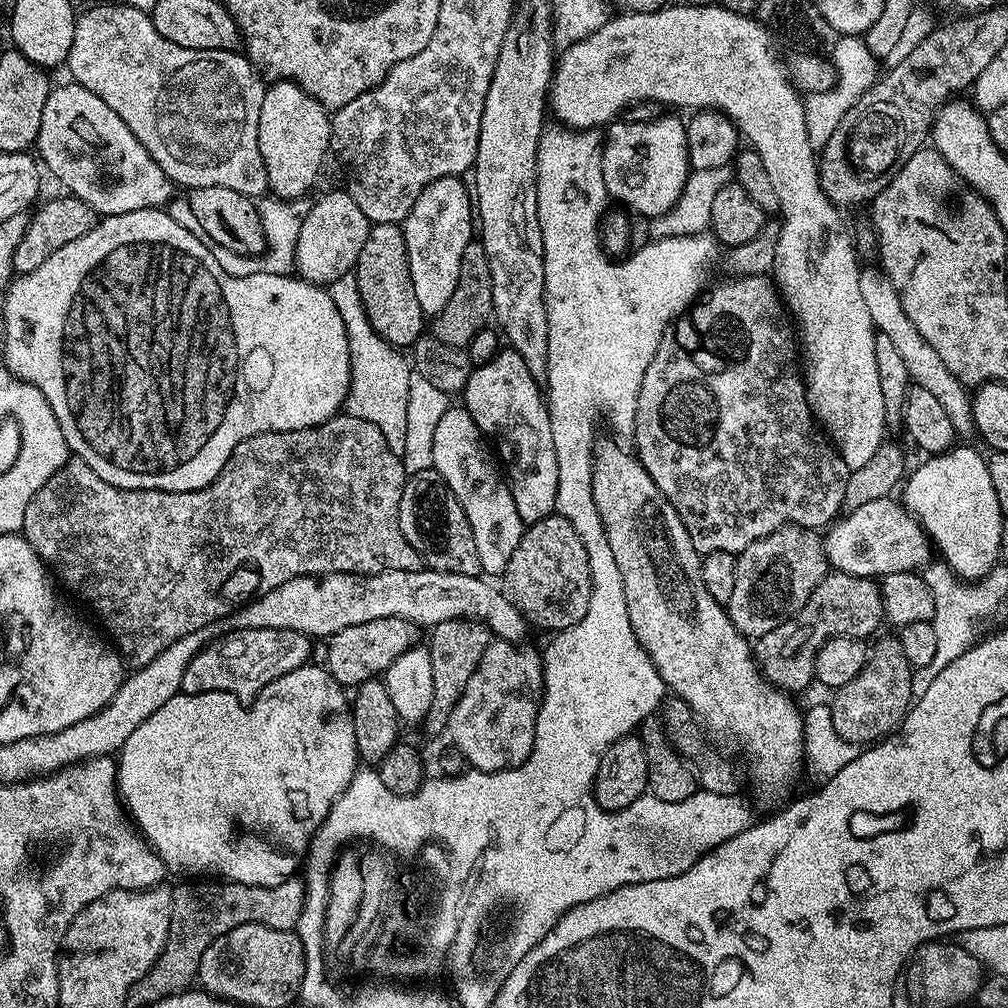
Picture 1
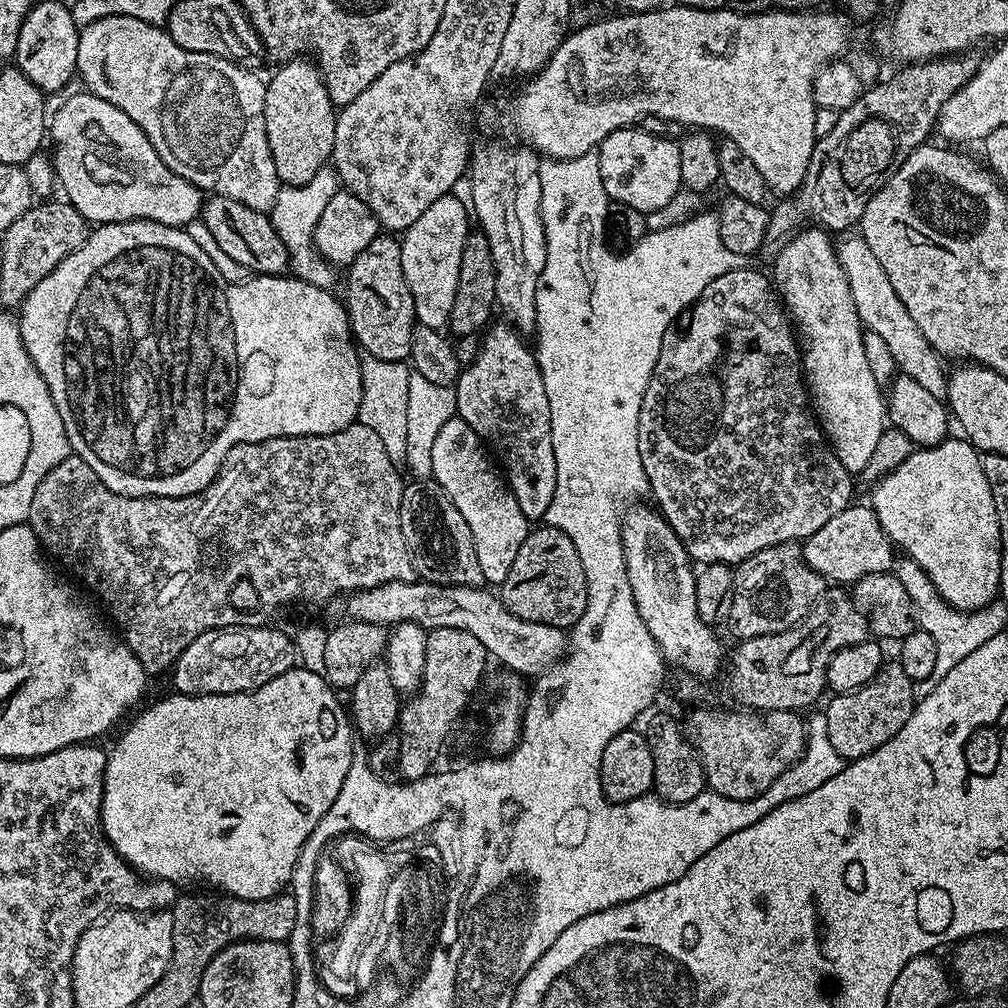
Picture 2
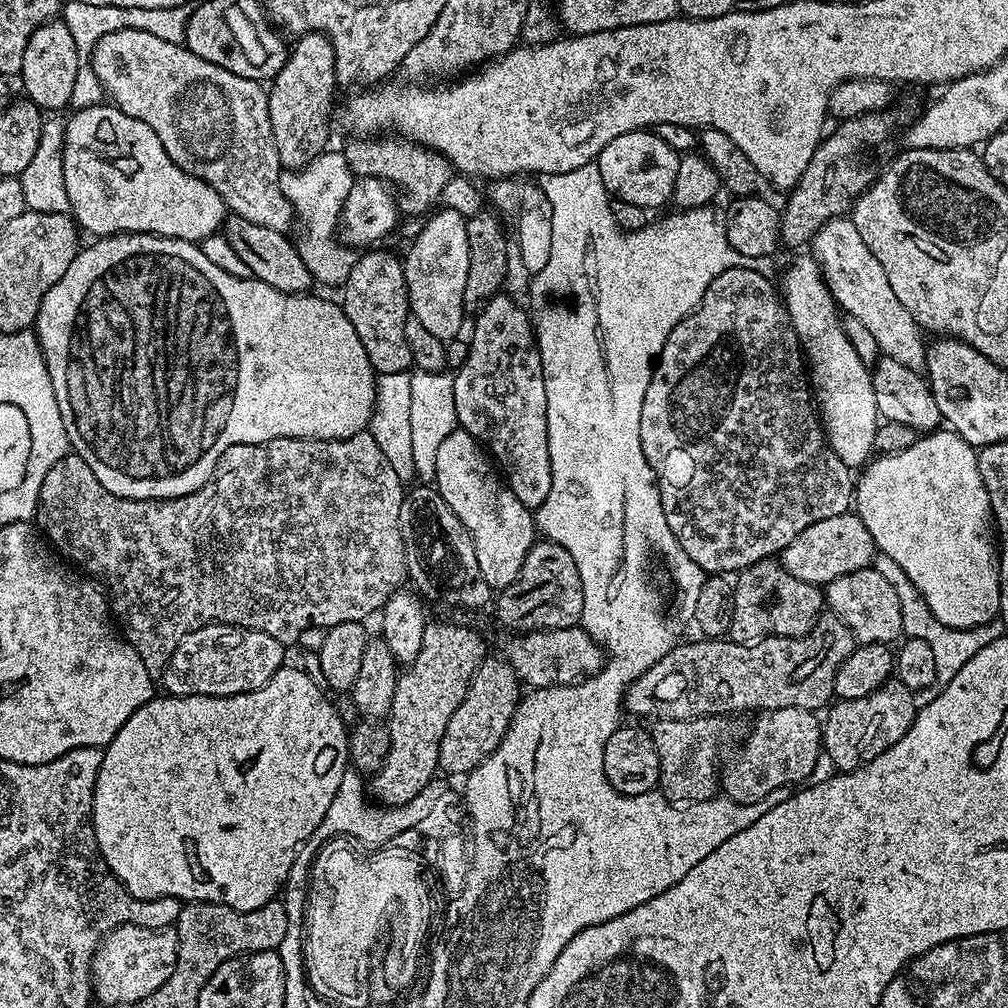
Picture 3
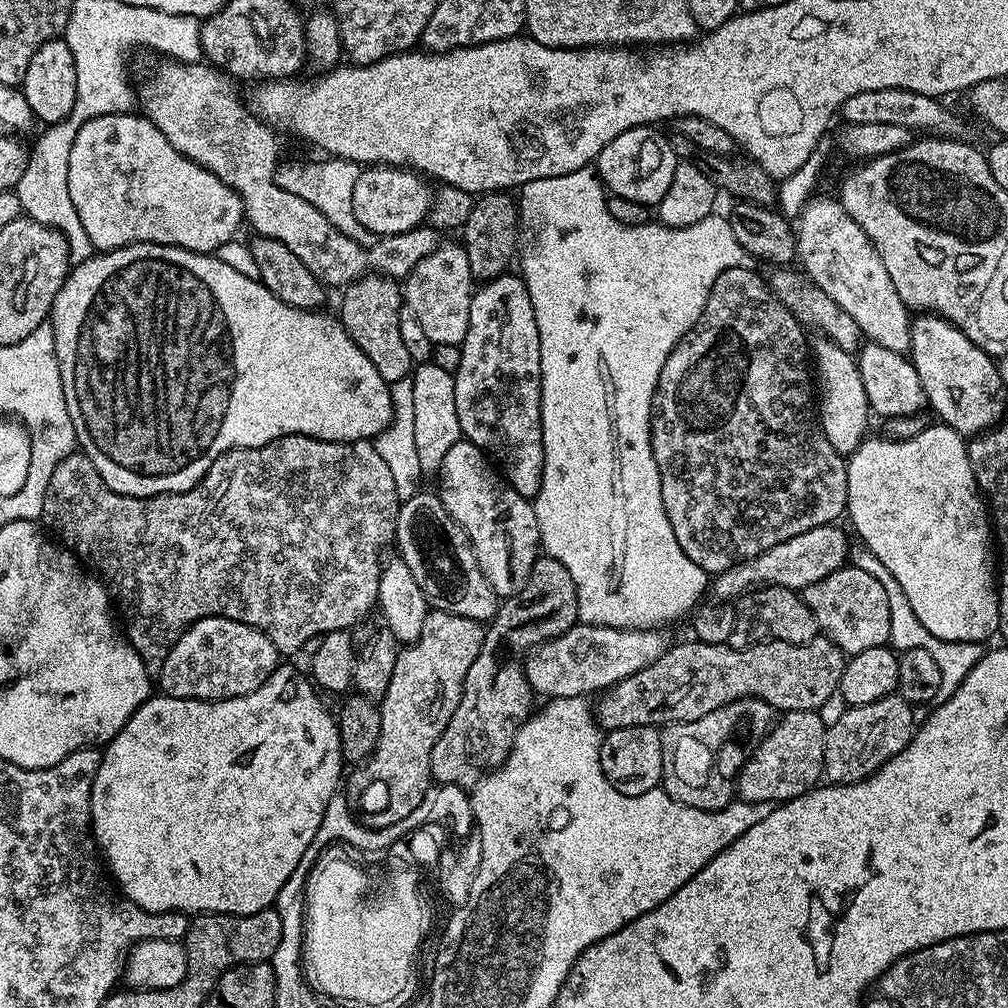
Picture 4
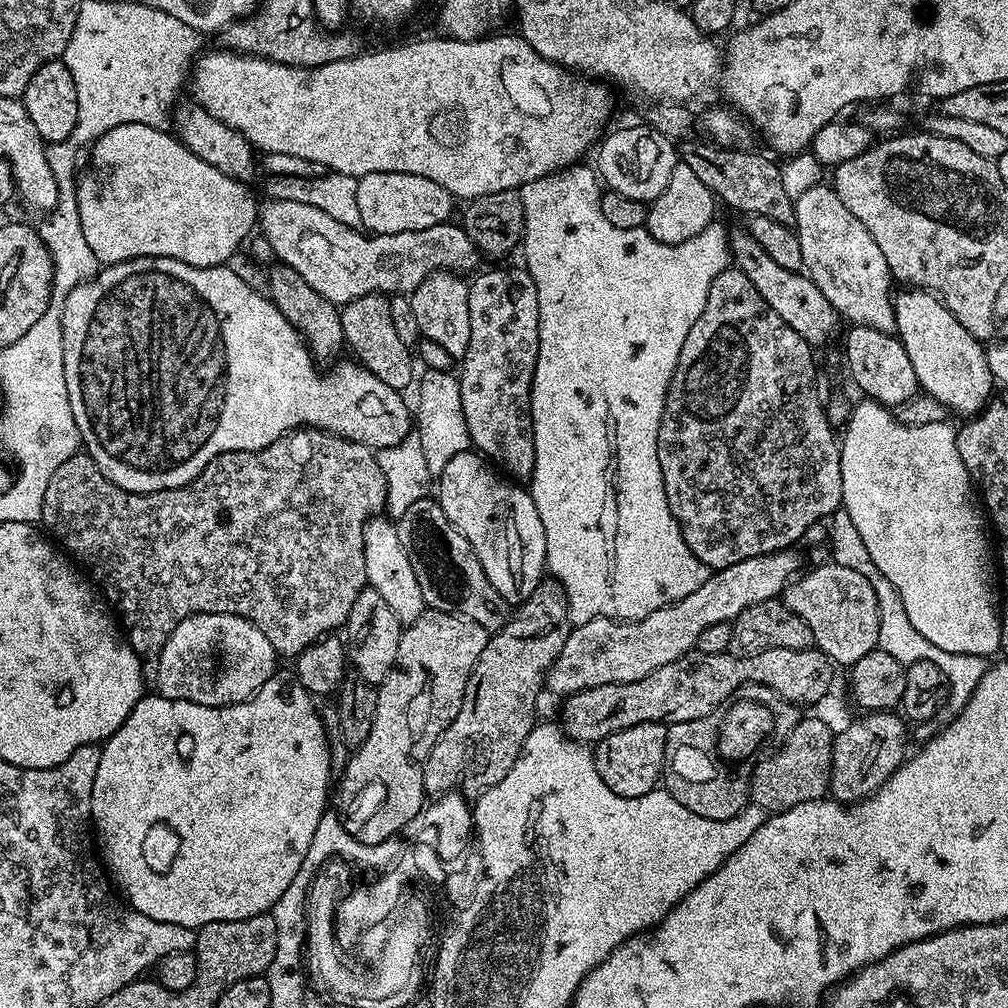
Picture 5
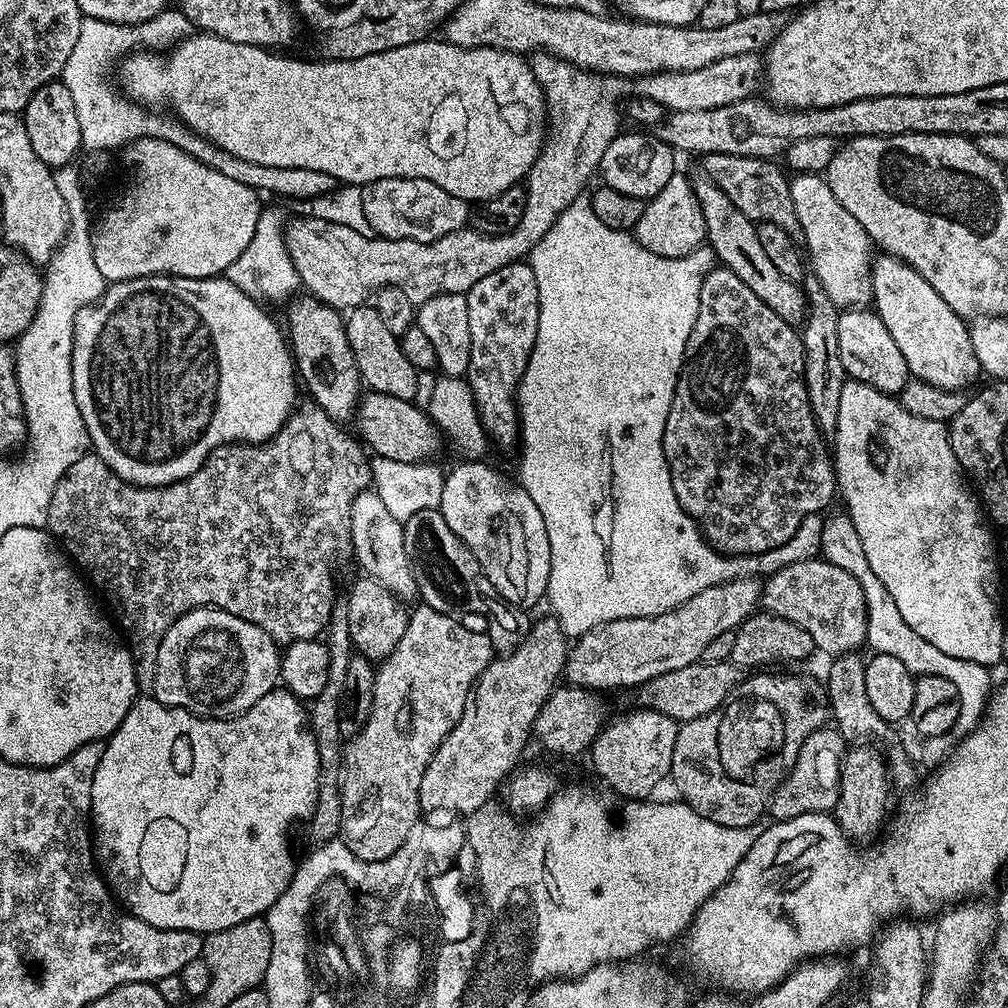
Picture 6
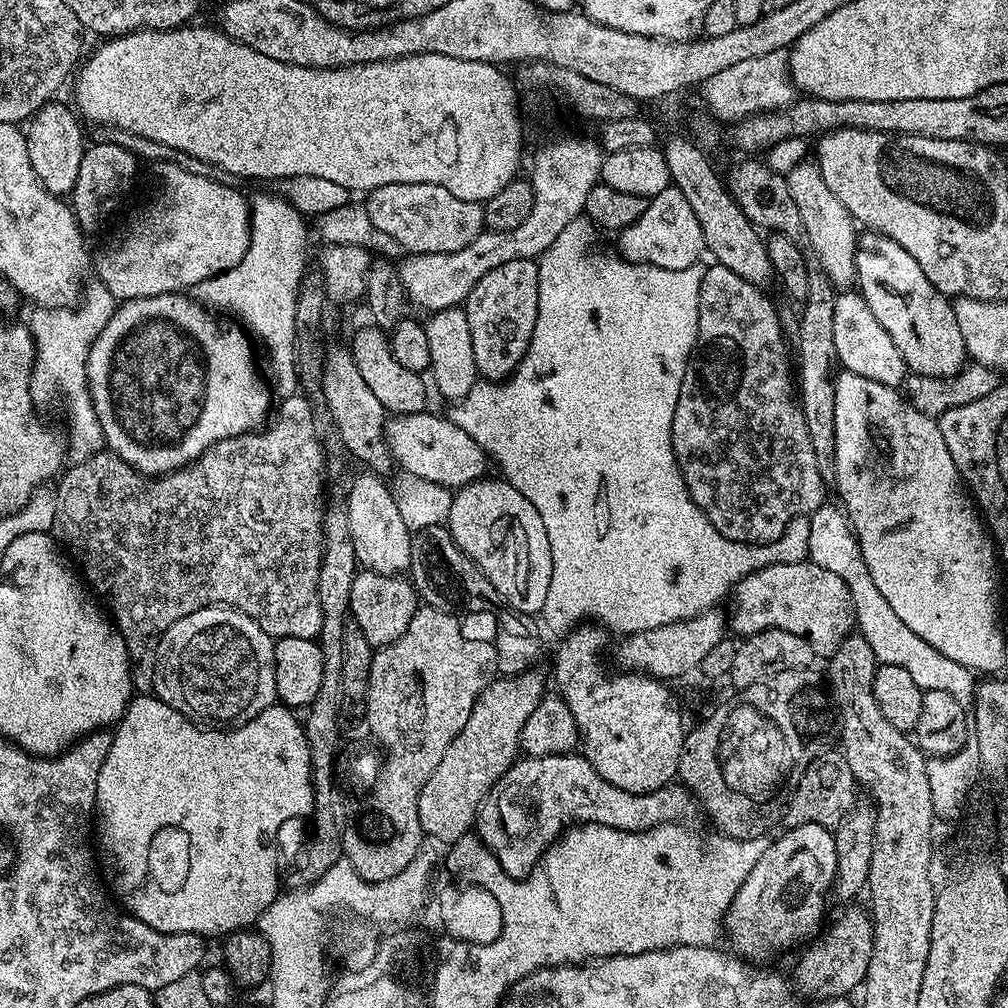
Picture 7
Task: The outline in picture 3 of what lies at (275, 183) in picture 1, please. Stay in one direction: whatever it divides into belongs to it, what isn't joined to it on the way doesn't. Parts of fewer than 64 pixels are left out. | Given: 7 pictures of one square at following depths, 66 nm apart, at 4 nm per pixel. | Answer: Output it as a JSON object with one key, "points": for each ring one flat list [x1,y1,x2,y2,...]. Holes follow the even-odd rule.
{"points":[[305,32,291,45,282,70,270,82,268,109,278,158,285,169,306,167,329,147,328,119,336,96,336,55,332,43,321,32]]}

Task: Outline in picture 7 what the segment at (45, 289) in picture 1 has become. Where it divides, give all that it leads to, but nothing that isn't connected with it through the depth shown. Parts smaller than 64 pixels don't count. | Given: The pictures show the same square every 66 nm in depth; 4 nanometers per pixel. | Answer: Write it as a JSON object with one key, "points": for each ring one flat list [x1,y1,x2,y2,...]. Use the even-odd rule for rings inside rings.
{"points":[[184,292,126,300,88,348,88,394,104,431,107,451,147,476,163,476,186,466,214,442,259,429,269,419,268,388,256,377,249,333,240,326,220,329,211,314,204,304],[431,410,415,412,414,414,396,414,387,421,386,439,388,448,392,452,392,459,400,464,409,476,426,478,428,482,440,484,449,490,463,488,466,484,473,484,485,475,490,468,488,456,447,415,435,416]]}

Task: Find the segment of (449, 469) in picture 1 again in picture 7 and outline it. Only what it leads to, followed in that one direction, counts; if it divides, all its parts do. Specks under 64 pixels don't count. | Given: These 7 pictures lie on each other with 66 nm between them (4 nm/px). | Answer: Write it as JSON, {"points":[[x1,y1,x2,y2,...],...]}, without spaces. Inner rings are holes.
{"points":[[481,478,473,484,455,489,446,527,452,533,456,545,480,567,482,574,486,574,507,607,520,614,539,613,546,602,546,590,550,590,552,573,550,538,546,538,546,526,542,526,542,518,538,510,534,510,530,498,521,494,513,484,503,478,488,479]]}

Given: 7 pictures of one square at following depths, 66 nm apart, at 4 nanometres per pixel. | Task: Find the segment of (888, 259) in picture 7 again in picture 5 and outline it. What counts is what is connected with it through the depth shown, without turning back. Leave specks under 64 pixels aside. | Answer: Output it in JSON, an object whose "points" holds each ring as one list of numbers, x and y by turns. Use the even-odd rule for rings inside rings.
{"points":[[900,290,895,293,894,303,896,306,896,331,895,335,902,342,902,346,906,350,906,354,910,354,910,362,914,365,914,374,918,374,918,382,921,389,927,395,933,396,938,402,942,402,942,406,948,408,949,413,960,415,960,418,971,418,980,412,985,404,992,399,994,395,994,381,992,378,992,371,988,365,988,353,985,345,981,341,975,340,973,336,966,330,966,326,962,326,962,322,958,322,958,318,954,318,954,314,950,314,950,310,944,303,941,302,939,296,927,290]]}

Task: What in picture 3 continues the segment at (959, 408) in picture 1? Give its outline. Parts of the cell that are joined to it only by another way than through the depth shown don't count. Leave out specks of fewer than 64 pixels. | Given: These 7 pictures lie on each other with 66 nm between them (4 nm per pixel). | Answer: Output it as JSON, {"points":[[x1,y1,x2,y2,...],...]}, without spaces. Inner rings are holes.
{"points":[[852,219,826,221,813,237,810,252,820,265,820,273,828,283,837,305,848,316,858,318,858,322,862,322,862,326,874,334,874,342,878,342,881,353,894,358,894,362,910,366,910,370,923,373,928,363,925,333,916,325,914,318,910,318,910,310,898,302,886,278,886,270,882,270,882,262,870,254,870,246,862,242,862,234,858,234,858,226,854,226]]}

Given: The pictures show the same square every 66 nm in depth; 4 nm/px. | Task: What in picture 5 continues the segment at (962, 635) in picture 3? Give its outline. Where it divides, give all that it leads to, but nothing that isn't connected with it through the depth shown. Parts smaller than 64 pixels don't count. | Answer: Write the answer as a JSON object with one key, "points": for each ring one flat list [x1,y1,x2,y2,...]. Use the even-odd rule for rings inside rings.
{"points":[[843,510,837,511,831,517,830,544,831,540,831,559,842,566,850,566,850,570,858,570,858,574,862,574,862,578,866,578,870,582,870,586,874,586,874,594,878,594,878,614,880,615,878,647,886,650,886,654,898,658,898,662,902,662,906,666,922,663,938,666,938,670,946,681,947,691,950,693,950,704,952,700,953,709,963,708,964,703,970,698,970,694,978,686,978,682,988,671,989,661,985,657,974,654,950,654,946,650,938,650,938,646,934,646,934,642,926,642,926,638,922,638,922,634,918,634,918,630,914,630,914,626,910,626,910,618,906,618,906,606,902,606,902,598,898,598,898,590,894,590,894,586,890,586,890,581,886,579,886,574,882,574,878,570,878,566,874,566,870,553,866,551,866,545,858,535,858,530,854,530,854,522,850,522,847,512]]}

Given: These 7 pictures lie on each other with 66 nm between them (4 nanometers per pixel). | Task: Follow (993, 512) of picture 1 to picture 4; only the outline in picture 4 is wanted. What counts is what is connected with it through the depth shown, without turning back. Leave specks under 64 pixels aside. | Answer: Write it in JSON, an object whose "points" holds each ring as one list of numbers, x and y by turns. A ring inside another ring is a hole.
{"points":[[865,438,846,460,848,465,846,516,847,519,852,519,852,524,856,527,857,534,860,535,859,543,869,548,874,558,878,558,878,562,882,562,882,566,886,566,886,570,894,574,898,586,902,586,906,594,906,602,910,602,910,610,915,614,916,621,926,626,926,630,930,630,934,638,942,638,946,642,970,642,971,644,988,642,988,639,991,636,995,637,1000,630,1000,594,997,565,993,561,992,564,988,561,991,556,992,559,994,556,994,528,986,519,986,501,983,495,977,500,972,500,972,492,940,492,940,460,892,460,892,440,879,439]]}

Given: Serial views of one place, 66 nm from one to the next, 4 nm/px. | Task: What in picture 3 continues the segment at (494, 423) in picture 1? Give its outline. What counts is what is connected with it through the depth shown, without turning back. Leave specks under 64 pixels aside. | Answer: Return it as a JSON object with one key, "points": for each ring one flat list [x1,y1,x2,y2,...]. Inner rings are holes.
{"points":[[497,294,489,298,486,306,475,313,474,320,476,320,476,325,473,326,472,336,470,335,470,339,468,340,466,362,462,362,462,366,455,369,454,375,452,376,452,385,454,386,454,406,452,410,455,423,486,445,487,451,491,453,495,463,502,469,503,479,506,481,508,489,514,494,514,498,518,498,518,502,522,502,522,506,526,506,530,510,535,510,542,506,542,502,546,502,546,494,550,494,550,478,552,477,550,474,548,427,546,426,546,382,542,374,542,358,540,357,540,348,536,344,533,321,530,319,525,305,523,303,520,305,516,300,519,299,513,298,508,294]]}

